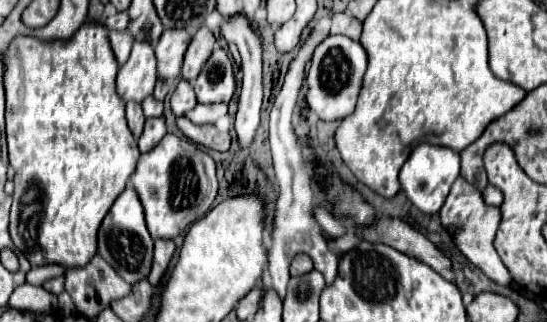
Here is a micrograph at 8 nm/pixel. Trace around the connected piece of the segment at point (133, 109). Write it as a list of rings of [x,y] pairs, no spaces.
[[[127,102],[127,124],[129,124],[129,130],[135,138],[141,136],[143,132],[143,124],[145,124],[145,116],[143,116],[143,110],[141,110],[141,104],[137,102]]]

